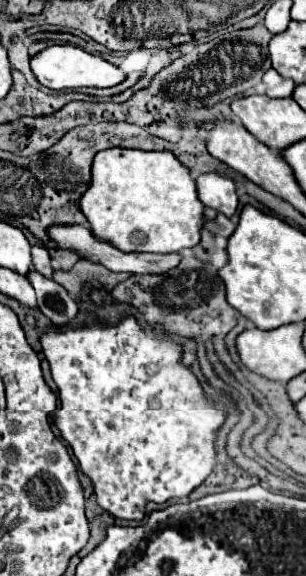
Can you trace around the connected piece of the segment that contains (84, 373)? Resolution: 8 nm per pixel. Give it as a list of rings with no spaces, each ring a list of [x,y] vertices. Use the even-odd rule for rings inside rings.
[[[129,317],[113,327],[91,323],[81,329],[51,329],[41,335],[41,345],[59,389],[61,407],[55,413],[55,425],[71,445],[81,471],[93,481],[97,503],[107,513],[141,521],[147,501],[183,499],[205,481],[213,469],[215,431],[223,423],[225,411],[205,399],[197,377],[179,363],[181,347],[177,343],[155,337]]]

